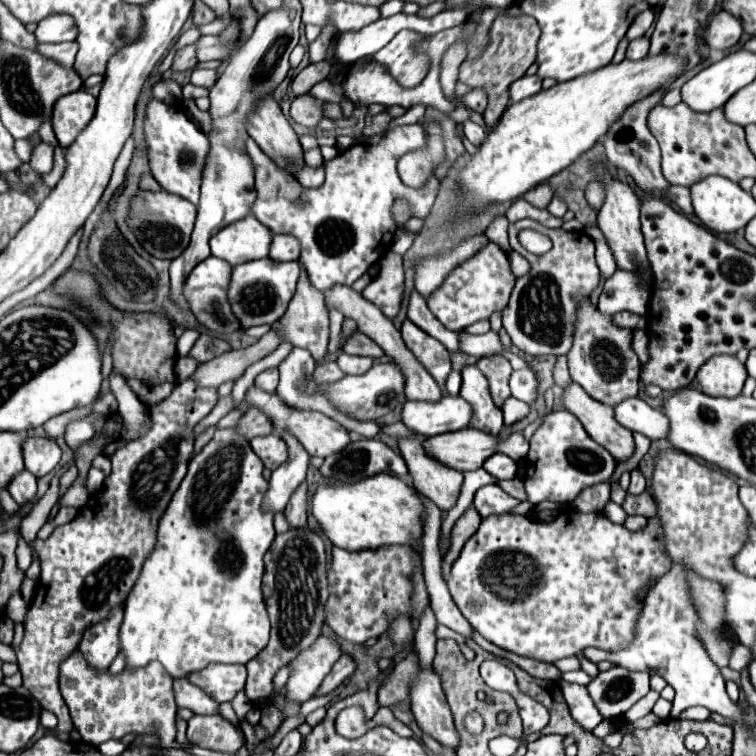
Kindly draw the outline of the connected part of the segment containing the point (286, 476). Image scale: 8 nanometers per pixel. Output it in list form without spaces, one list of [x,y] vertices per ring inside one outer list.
[[[283,432],[281,438],[287,444],[289,458],[271,474],[269,490],[265,496],[265,508],[269,508],[271,512],[279,512],[287,506],[297,484],[301,484],[305,480],[305,474],[309,468],[309,458],[311,458],[295,436],[291,436],[289,432]]]

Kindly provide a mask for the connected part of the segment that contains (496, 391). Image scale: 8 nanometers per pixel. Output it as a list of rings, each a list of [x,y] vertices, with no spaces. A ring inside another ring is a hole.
[[[485,356],[485,358],[479,358],[475,362],[475,366],[485,374],[485,378],[489,380],[489,392],[491,392],[491,398],[493,402],[501,408],[503,402],[511,396],[511,390],[509,390],[509,376],[513,372],[509,360],[505,356]]]

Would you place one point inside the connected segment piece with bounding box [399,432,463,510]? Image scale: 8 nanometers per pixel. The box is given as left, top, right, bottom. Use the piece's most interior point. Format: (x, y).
(441, 485)

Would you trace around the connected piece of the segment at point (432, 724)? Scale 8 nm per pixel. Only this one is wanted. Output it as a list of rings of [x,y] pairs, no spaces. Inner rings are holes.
[[[419,670],[419,676],[411,688],[411,712],[417,726],[425,734],[433,736],[441,746],[451,750],[459,748],[459,734],[453,726],[439,676],[433,670]]]

